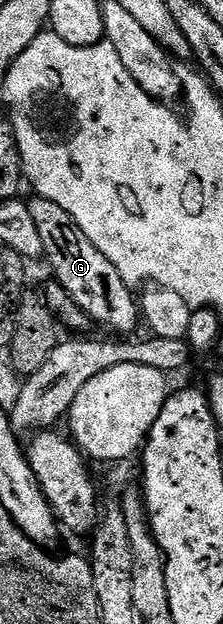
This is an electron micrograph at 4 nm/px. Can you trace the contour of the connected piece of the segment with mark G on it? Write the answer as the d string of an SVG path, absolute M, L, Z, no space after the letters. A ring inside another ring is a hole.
M36 195L33 201L27 202L30 215L34 215L34 223L38 223L38 235L42 235L42 247L46 261L52 264L55 284L61 285L74 299L89 319L89 322L101 325L112 333L132 333L136 324L141 324L142 309L135 297L133 286L127 285L118 275L118 267L86 239L82 227L74 223L74 219L58 203L50 203L50 199Z

